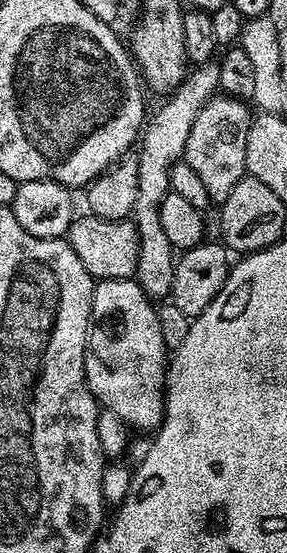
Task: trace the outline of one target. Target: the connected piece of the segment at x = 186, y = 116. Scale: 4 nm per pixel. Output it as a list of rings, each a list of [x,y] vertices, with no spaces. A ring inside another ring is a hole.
[[[218,62],[195,65],[187,78],[173,89],[170,99],[154,116],[149,117],[140,136],[137,156],[138,160],[138,202],[134,213],[134,223],[138,230],[140,249],[138,250],[138,266],[135,280],[149,298],[167,297],[172,291],[172,275],[174,274],[174,249],[170,238],[162,230],[160,207],[162,198],[170,191],[168,182],[170,170],[179,161],[185,150],[186,139],[190,128],[204,109],[206,102],[219,91],[221,66]]]

